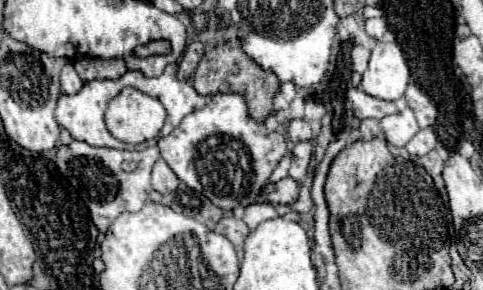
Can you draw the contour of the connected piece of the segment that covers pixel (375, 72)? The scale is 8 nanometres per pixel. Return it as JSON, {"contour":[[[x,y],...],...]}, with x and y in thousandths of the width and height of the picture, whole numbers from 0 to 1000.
{"contour":[[[783,145],[741,303],[774,338],[820,352],[836,331],[845,269],[849,234],[828,159],[820,145]]]}

